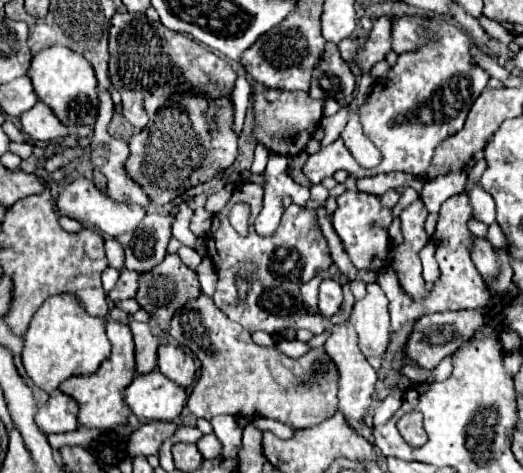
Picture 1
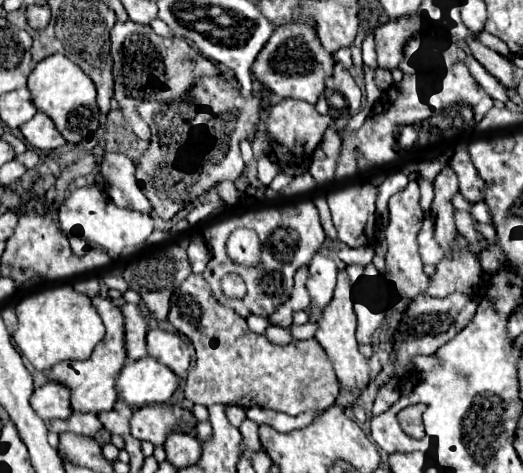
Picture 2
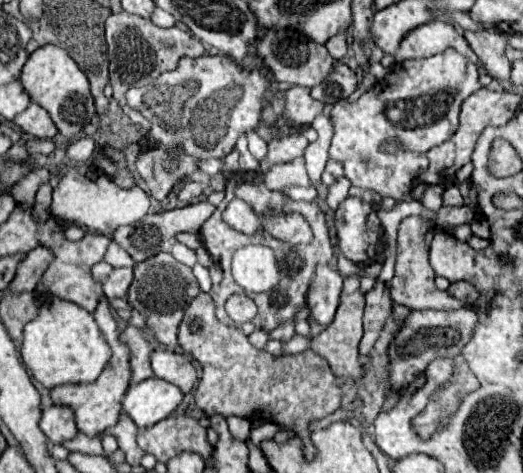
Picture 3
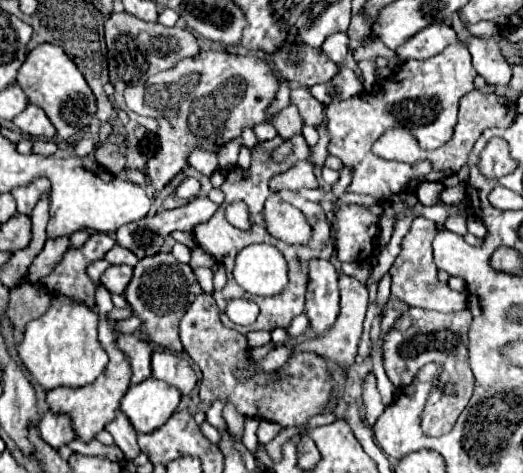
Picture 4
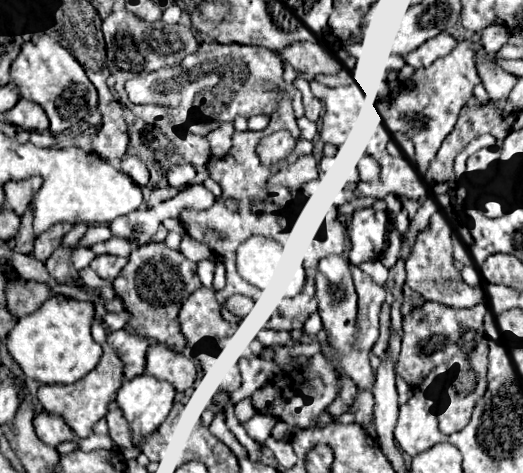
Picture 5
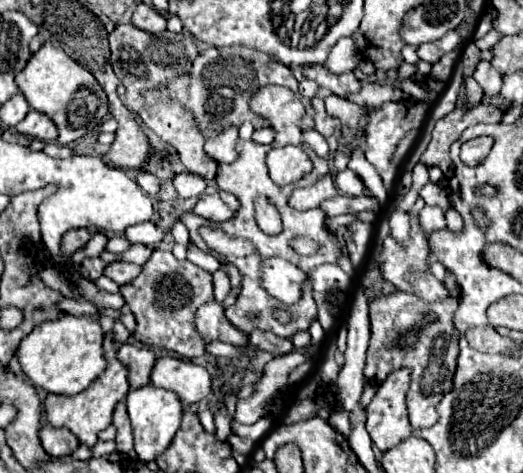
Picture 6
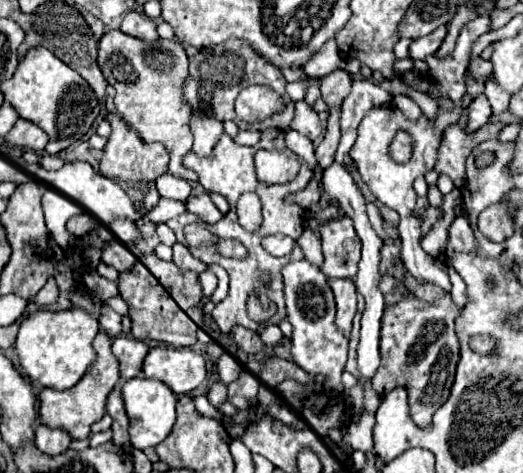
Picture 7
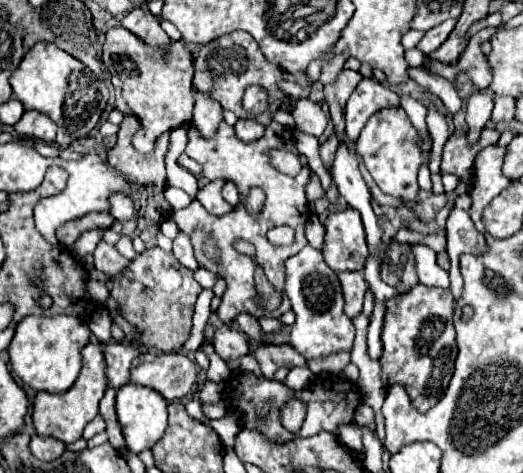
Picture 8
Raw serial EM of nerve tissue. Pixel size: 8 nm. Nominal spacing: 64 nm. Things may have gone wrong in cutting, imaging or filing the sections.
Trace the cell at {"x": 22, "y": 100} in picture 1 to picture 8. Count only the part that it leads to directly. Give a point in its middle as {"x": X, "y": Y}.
{"x": 10, "y": 114}

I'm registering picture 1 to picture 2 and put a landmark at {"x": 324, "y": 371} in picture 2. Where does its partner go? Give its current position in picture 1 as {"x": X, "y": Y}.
{"x": 328, "y": 381}

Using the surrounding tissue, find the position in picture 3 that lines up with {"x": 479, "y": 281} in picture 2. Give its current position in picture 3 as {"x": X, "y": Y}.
{"x": 485, "y": 296}

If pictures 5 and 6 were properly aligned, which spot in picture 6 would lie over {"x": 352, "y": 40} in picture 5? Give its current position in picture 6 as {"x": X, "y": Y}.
{"x": 384, "y": 44}

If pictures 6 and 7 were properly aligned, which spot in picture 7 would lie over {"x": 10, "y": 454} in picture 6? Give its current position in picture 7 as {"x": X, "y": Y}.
{"x": 8, "y": 449}

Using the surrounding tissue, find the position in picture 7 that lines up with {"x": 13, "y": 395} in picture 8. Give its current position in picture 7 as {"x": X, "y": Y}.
{"x": 16, "y": 392}

